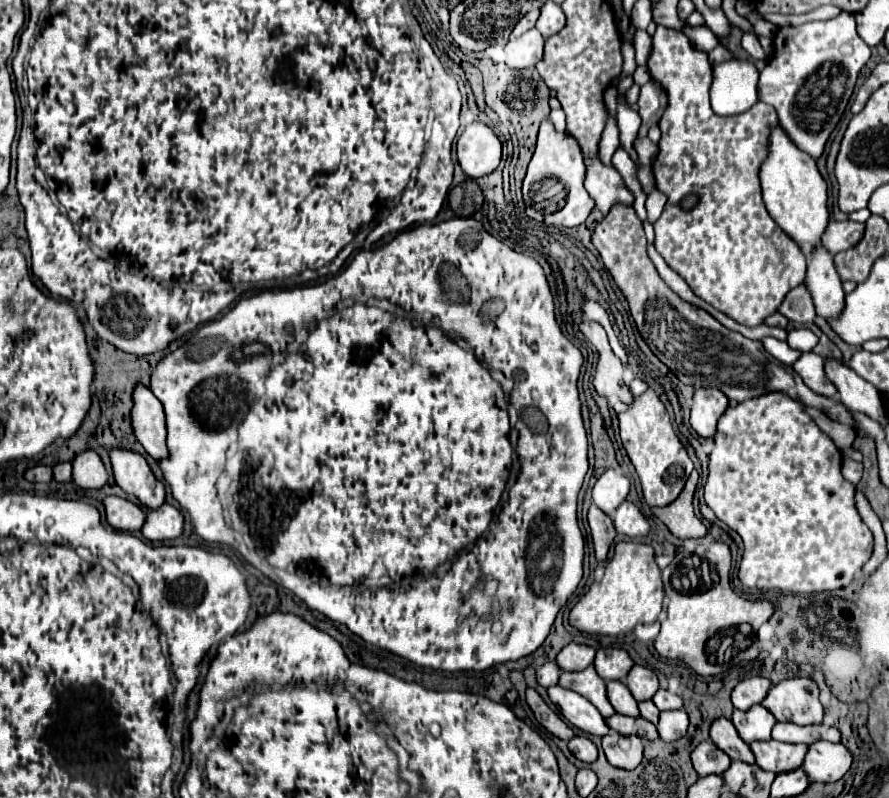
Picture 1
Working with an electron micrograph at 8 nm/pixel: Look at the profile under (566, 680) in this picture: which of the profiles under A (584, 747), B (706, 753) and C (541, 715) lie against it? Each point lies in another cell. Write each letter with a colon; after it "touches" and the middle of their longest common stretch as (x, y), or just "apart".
A: apart
B: apart
C: apart

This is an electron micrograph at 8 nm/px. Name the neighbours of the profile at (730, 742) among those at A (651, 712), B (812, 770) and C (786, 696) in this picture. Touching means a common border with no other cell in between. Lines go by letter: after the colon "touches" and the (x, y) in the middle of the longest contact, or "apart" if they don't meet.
A: apart
B: apart
C: apart

